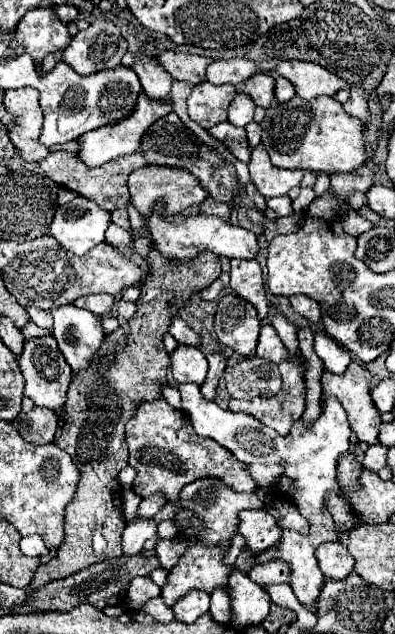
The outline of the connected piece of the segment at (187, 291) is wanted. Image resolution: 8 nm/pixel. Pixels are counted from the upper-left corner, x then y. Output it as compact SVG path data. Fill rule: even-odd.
M149 250L147 266L149 266L149 274L145 276L145 282L141 286L141 296L135 302L137 304L135 316L129 318L123 326L119 326L119 330L105 336L105 340L101 342L101 348L97 350L97 356L93 356L93 360L89 362L89 368L75 372L73 380L69 384L67 404L59 412L59 424L57 424L53 442L73 458L75 466L81 472L81 478L79 478L75 498L65 508L63 544L59 546L57 556L37 570L37 574L31 582L31 588L41 588L43 584L47 584L51 580L67 578L69 574L75 574L81 568L95 564L97 560L99 562L111 560L111 558L119 558L123 554L121 552L121 532L125 530L125 518L121 512L121 486L119 486L117 474L119 474L119 470L123 470L127 466L127 458L129 458L125 432L123 432L125 422L135 416L135 410L139 404L161 398L161 386L167 384L167 368L169 368L169 354L163 348L163 336L169 330L173 316L177 314L179 308L183 308L189 302L193 292L207 288L221 274L219 258L213 252L201 252L199 258L193 260L191 264L189 262L177 264L177 262L165 260L157 250Z

